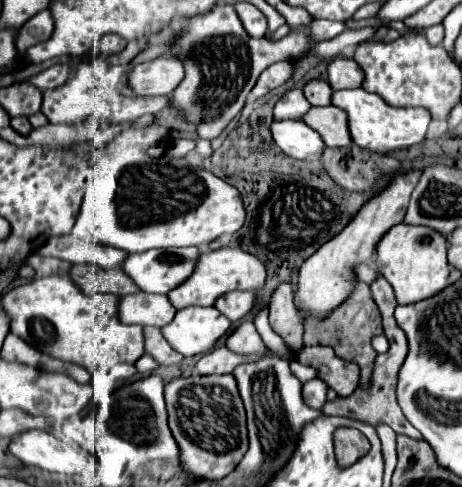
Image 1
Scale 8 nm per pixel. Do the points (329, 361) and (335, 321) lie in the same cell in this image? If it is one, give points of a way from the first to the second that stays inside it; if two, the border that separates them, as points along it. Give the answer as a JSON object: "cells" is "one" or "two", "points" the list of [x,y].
{"cells":"two","points":[[304,347],[329,346],[333,348],[336,356],[339,356],[342,360],[355,362],[360,369],[360,384]]}

